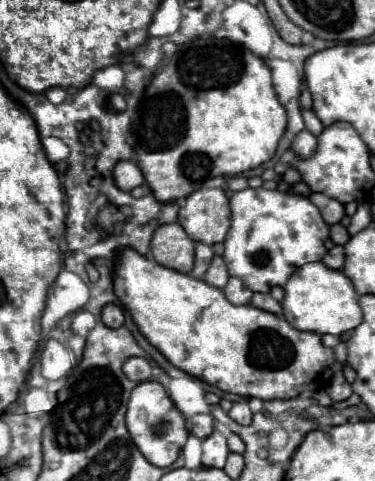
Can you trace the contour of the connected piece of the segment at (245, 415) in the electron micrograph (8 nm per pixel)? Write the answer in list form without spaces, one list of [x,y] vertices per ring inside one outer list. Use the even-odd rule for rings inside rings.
[[[246,401],[234,403],[228,415],[230,415],[236,423],[240,423],[240,425],[250,425],[250,423],[252,423],[252,411],[250,411],[250,407],[248,407]]]

